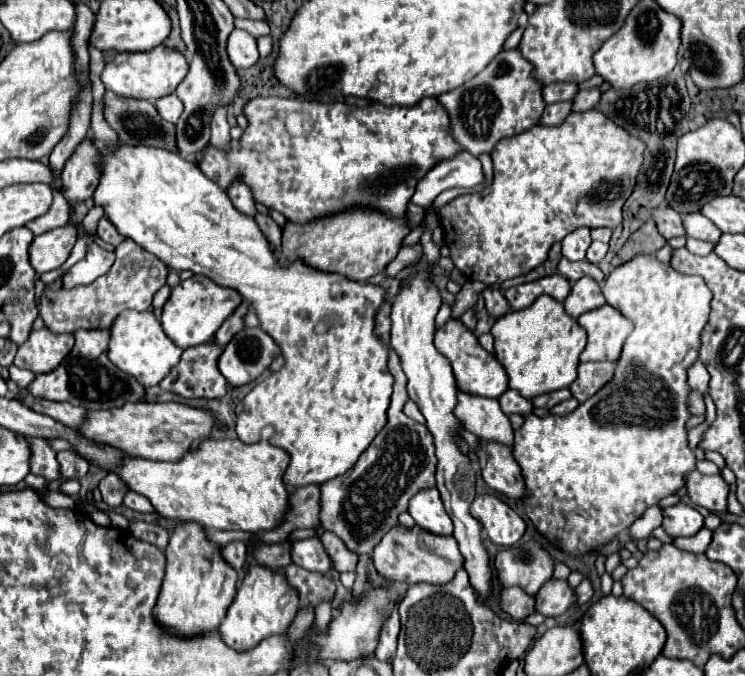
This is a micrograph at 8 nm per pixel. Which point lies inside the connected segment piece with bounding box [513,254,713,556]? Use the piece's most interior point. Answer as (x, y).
(590, 474)

